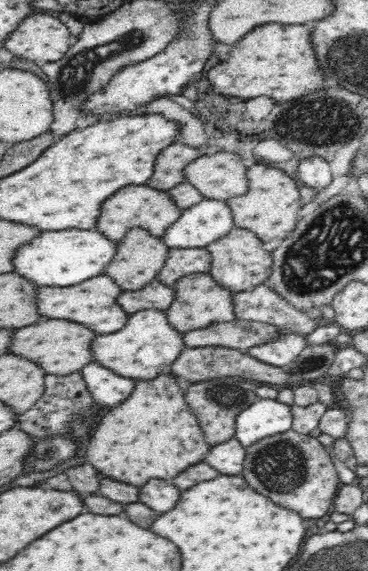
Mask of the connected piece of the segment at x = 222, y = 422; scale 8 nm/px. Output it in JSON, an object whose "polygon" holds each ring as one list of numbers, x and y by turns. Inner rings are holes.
{"polygon":[[225,377,199,381,184,386,188,405,199,421,204,441,210,445,218,445,231,440,236,433,236,418,246,408,257,402,255,390,263,385,237,377]]}

